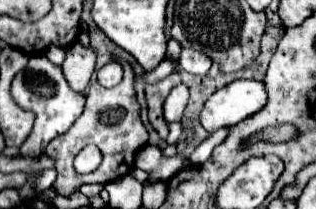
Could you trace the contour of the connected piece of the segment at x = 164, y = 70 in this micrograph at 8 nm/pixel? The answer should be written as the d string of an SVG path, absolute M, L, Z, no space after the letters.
M164 59L164 61L162 61L160 65L156 67L155 70L145 73L144 75L136 75L135 80L140 80L147 84L153 84L166 78L168 75L173 73L178 67L178 60Z

